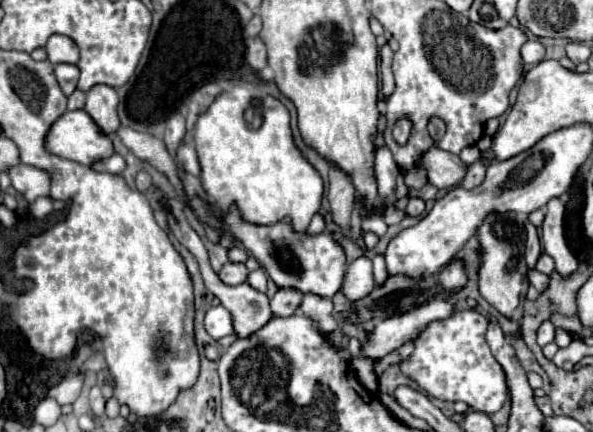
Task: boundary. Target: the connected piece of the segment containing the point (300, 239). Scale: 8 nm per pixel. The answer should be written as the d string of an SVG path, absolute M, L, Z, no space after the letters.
M236 211L224 213L224 221L230 225L232 233L238 237L242 245L246 245L254 257L264 263L270 279L278 287L296 287L302 293L312 291L324 297L332 297L340 285L342 285L342 275L346 271L346 255L344 249L338 241L334 241L330 235L320 233L320 235L306 235L306 233L296 233L288 221L280 221L274 227L258 227L258 225L248 225L240 219Z

